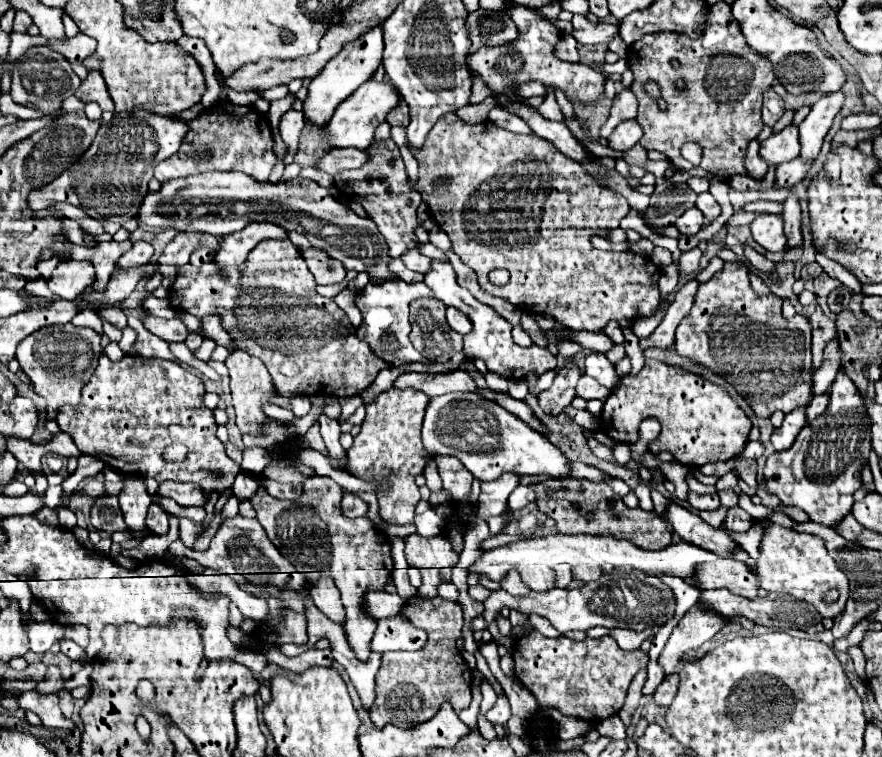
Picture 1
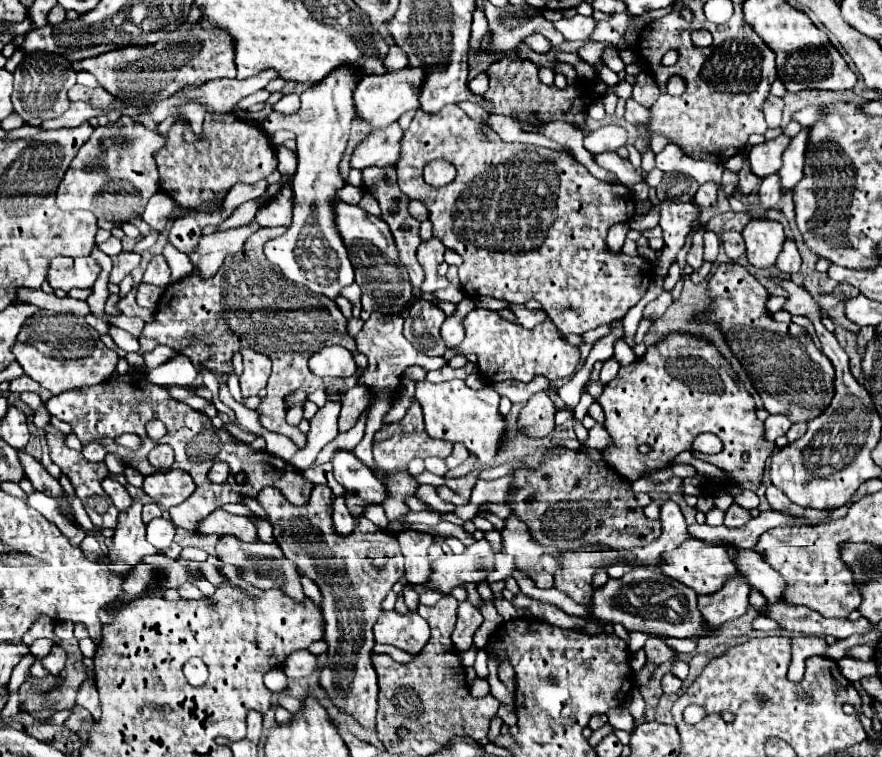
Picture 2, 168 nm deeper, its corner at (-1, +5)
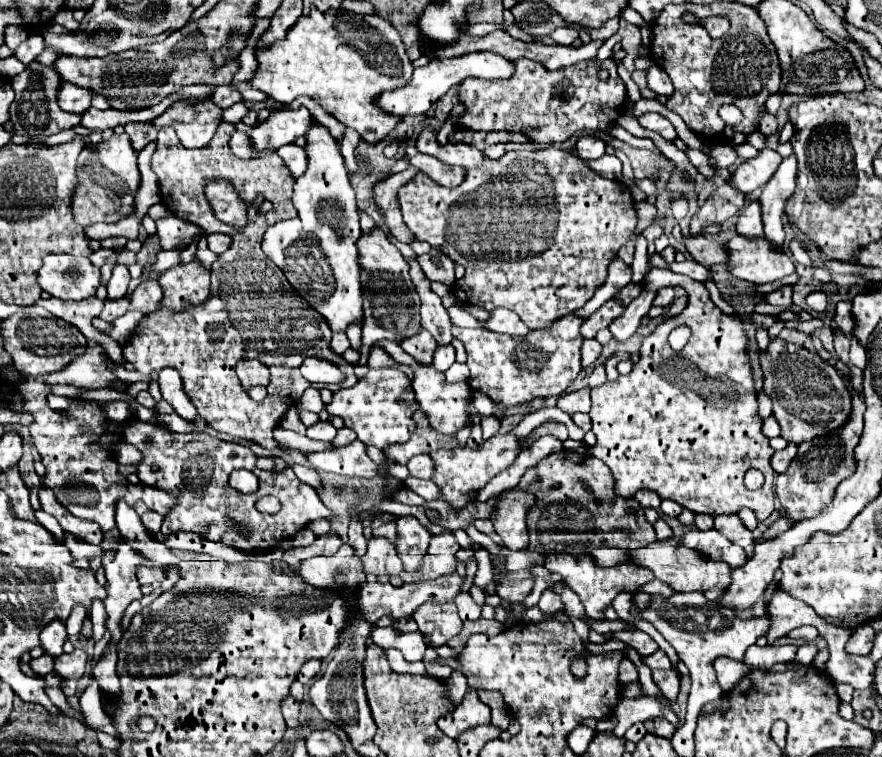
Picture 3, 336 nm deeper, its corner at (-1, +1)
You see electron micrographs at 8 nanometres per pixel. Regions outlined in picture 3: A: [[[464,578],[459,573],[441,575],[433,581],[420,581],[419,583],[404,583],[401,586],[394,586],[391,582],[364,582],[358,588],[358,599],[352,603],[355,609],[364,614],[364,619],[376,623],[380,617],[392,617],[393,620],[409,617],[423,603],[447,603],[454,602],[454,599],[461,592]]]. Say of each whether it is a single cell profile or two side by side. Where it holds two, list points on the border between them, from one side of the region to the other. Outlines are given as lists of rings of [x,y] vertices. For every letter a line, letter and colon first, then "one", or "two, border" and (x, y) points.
A: one

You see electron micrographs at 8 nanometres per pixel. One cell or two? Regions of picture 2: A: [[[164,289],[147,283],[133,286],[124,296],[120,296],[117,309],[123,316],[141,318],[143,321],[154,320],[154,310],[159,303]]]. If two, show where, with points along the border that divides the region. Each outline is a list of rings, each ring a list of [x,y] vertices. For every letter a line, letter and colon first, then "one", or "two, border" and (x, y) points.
A: two, border (138, 286), (135, 289), (135, 301), (140, 306), (153, 310)

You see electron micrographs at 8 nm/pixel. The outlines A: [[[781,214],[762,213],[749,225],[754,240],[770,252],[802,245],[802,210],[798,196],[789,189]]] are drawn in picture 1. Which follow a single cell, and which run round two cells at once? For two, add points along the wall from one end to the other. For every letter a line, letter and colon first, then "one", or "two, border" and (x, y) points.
A: two, border (781, 213), (784, 231), (787, 248)

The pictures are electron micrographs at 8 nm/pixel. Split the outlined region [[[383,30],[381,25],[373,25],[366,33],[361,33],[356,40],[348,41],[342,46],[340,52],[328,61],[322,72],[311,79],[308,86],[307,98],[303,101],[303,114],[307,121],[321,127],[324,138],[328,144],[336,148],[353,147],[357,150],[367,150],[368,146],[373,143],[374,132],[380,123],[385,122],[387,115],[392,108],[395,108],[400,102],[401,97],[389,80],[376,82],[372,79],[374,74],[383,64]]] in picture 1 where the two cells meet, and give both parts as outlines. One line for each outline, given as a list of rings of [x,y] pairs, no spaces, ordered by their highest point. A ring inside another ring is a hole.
[[[373,25],[366,33],[361,33],[356,40],[348,41],[342,46],[340,52],[328,61],[322,72],[311,79],[308,86],[307,98],[303,101],[303,114],[307,121],[321,127],[330,121],[334,110],[340,105],[352,92],[364,84],[367,80],[372,79],[374,74],[383,64],[383,30],[381,25]]]
[[[374,79],[367,80],[338,105],[327,124],[321,125],[326,142],[336,148],[353,147],[366,151],[373,143],[377,126],[385,122],[390,110],[395,108],[400,100],[399,93],[389,80],[383,82],[376,82]]]

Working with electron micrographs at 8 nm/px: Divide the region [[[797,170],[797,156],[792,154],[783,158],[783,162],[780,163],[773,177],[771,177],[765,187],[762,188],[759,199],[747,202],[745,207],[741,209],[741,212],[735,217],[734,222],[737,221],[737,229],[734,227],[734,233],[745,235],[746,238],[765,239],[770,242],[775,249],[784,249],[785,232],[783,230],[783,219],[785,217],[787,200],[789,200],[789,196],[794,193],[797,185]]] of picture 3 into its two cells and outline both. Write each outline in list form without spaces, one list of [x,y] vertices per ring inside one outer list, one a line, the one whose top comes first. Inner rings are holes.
[[[794,154],[783,158],[773,177],[762,188],[760,205],[762,208],[763,239],[770,242],[775,249],[784,249],[784,217],[789,196],[797,185],[798,161]]]
[[[760,199],[747,202],[741,212],[735,217],[734,222],[736,221],[737,229],[734,227],[734,233],[745,235],[746,238],[763,239],[764,230]]]

